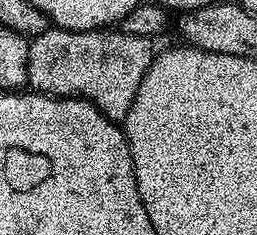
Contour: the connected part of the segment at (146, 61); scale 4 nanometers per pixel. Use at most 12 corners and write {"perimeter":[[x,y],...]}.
{"perimeter":[[51,26],[29,43],[28,85],[124,123],[152,39]]}

